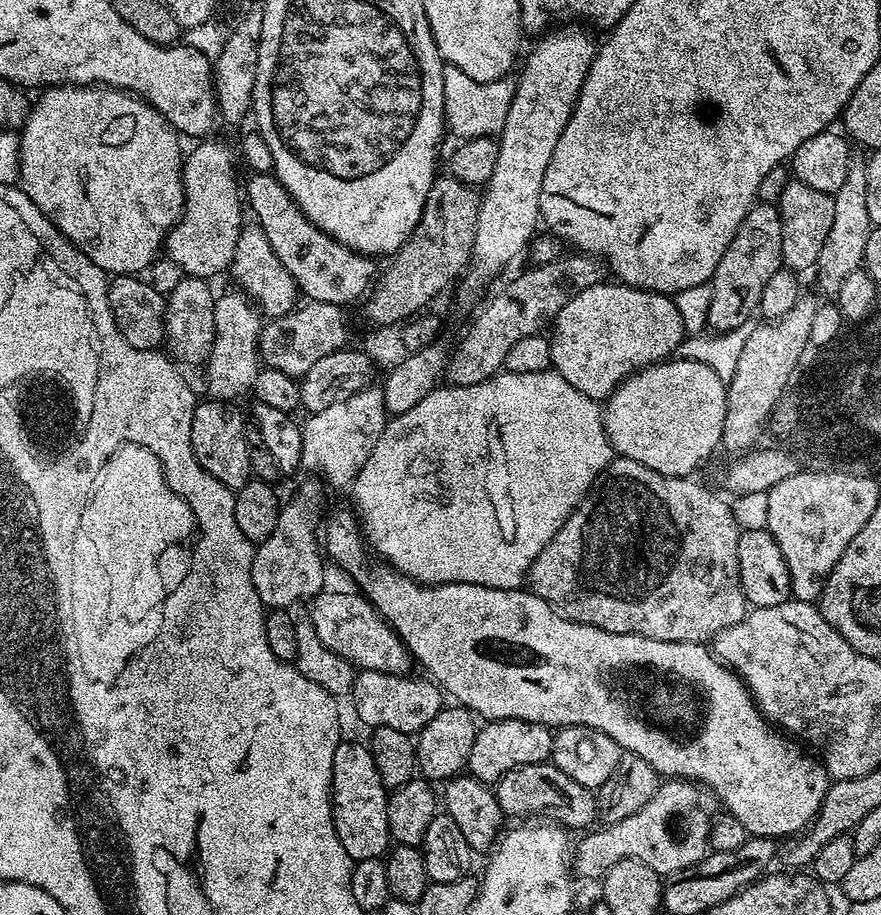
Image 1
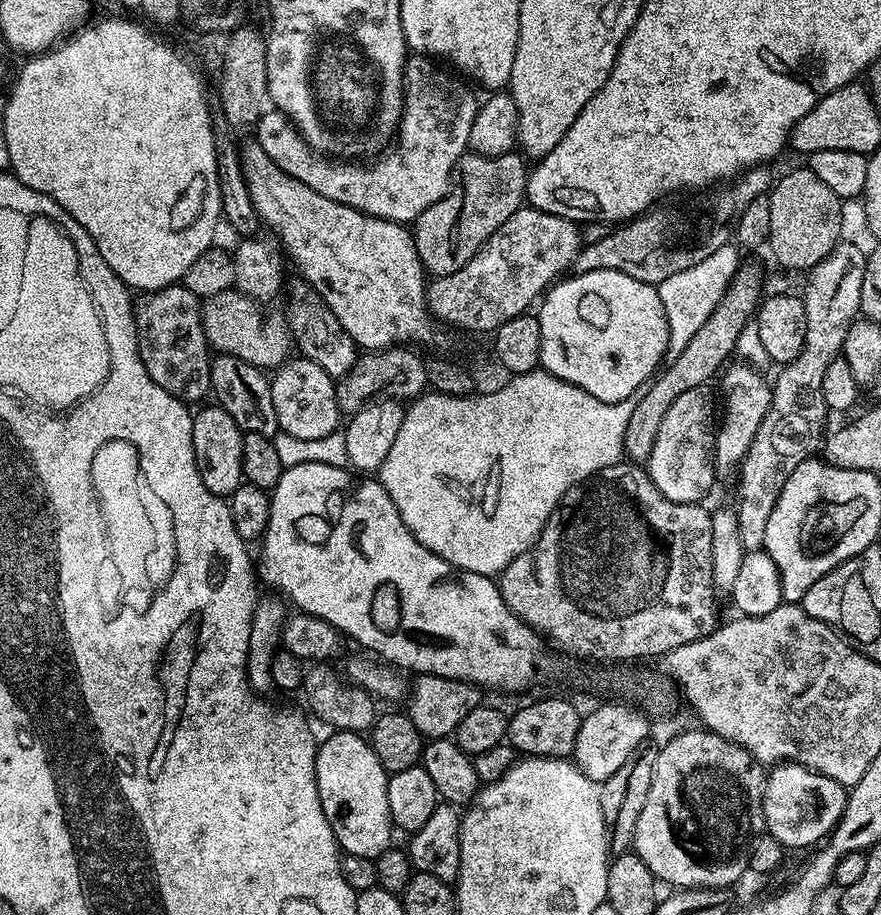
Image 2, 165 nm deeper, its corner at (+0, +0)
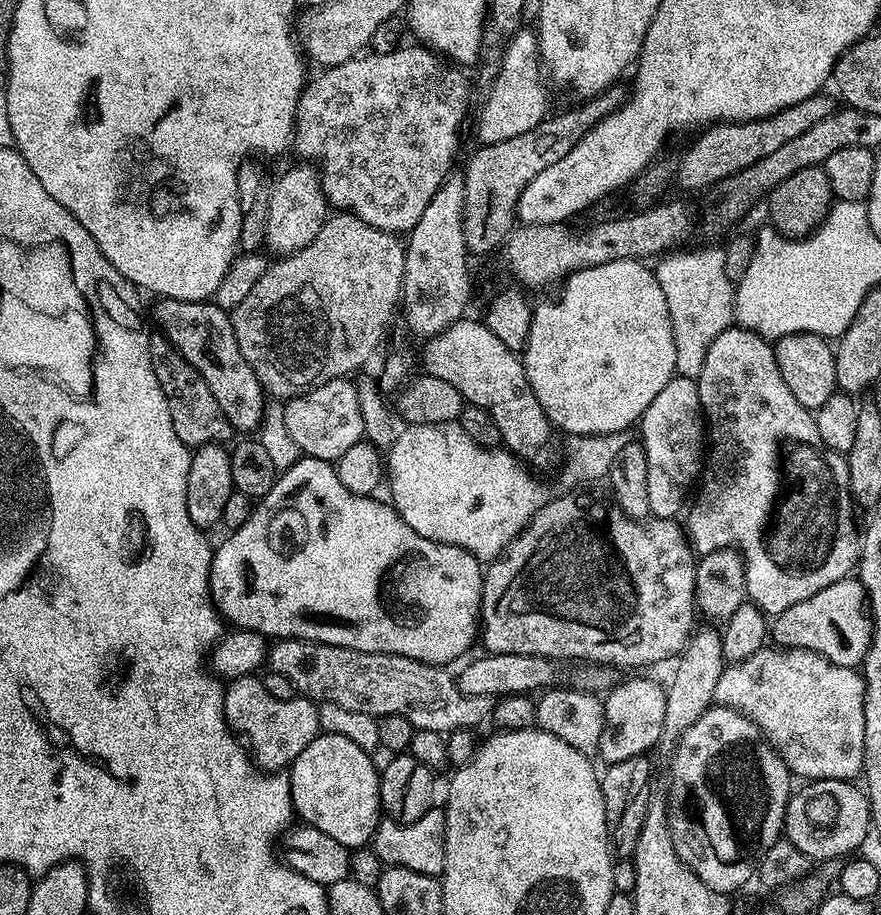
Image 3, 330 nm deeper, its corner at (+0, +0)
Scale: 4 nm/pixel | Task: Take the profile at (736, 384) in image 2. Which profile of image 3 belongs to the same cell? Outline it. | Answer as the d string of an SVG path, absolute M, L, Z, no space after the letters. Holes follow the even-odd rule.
M733 326L722 330L722 334L718 334L718 338L710 342L710 350L706 350L706 362L702 362L702 374L696 377L695 382L700 395L700 407L710 429L710 443L706 448L706 467L703 469L702 479L686 508L686 516L688 512L686 535L693 549L700 554L731 549L734 546L743 557L747 599L761 612L775 618L790 610L790 606L798 606L798 602L806 602L806 598L818 594L818 590L826 590L826 586L845 579L851 573L848 571L851 568L853 571L857 567L860 559L861 537L858 535L858 528L856 532L855 522L852 521L854 501L850 494L847 459L841 453L830 450L826 442L822 442L821 436L818 435L815 415L801 406L798 398L790 394L790 386L786 386L785 380L782 379L776 361L775 347L756 332L751 332L749 328Z

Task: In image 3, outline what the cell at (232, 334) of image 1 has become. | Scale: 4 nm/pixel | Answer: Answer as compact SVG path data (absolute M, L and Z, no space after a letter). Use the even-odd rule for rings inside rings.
M297 163L297 168L275 177L268 194L270 214L266 218L266 244L270 249L280 252L276 254L291 254L299 248L310 246L314 242L314 234L322 230L325 220L330 215L330 205L324 196L320 185L319 171L311 163Z

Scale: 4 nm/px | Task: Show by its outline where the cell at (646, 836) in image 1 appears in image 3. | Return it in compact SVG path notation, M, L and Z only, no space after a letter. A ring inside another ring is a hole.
M723 706L708 708L706 714L702 714L702 718L698 718L698 722L694 722L694 726L690 726L690 730L686 730L686 734L682 734L682 738L676 743L675 752L671 753L670 760L672 760L672 781L669 782L668 788L666 787L666 799L668 825L670 834L674 838L674 848L678 850L684 864L690 866L690 870L694 870L694 874L698 874L698 878L702 878L702 882L706 882L706 886L710 886L710 890L721 894L738 891L751 876L753 879L762 854L766 854L766 850L770 850L770 846L774 846L774 842L781 839L784 831L784 815L788 809L788 797L794 788L794 780L788 771L786 762L769 746L754 721L746 718L740 712L735 712L733 708Z

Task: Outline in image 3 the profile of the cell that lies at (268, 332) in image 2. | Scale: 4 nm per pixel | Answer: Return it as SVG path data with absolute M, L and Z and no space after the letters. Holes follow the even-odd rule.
M343 210L329 215L325 220L322 230L314 234L314 242L310 246L299 248L297 252L285 255L275 264L269 263L268 269L258 279L257 285L254 286L250 294L238 306L230 312L234 334L238 338L238 346L242 350L242 358L250 362L250 370L258 378L258 382L263 386L265 393L269 397L275 398L280 402L287 402L293 396L301 396L304 392L309 392L311 388L322 386L331 380L343 380L351 377L351 372L359 373L364 363L371 358L376 352L376 347L380 344L380 339L384 336L384 331L388 328L388 323L392 320L392 315L397 315L398 305L402 300L404 290L404 249L401 237L395 232L383 232L366 222L362 218L352 215L351 212Z

